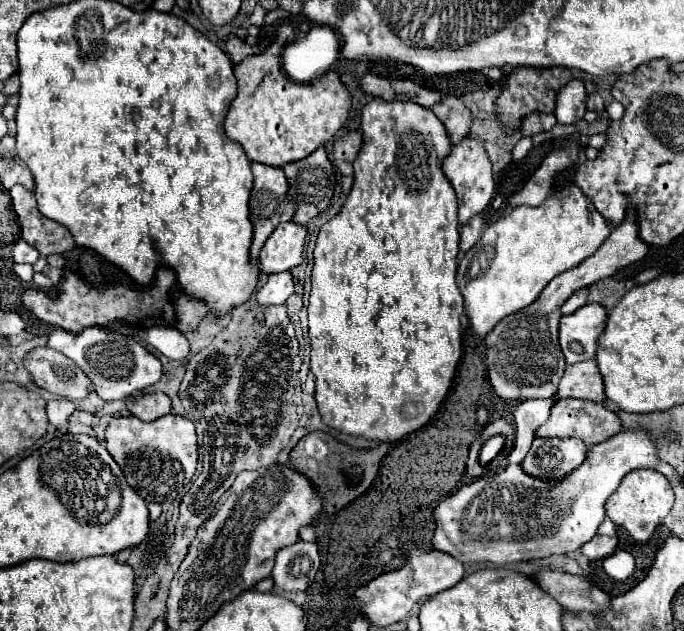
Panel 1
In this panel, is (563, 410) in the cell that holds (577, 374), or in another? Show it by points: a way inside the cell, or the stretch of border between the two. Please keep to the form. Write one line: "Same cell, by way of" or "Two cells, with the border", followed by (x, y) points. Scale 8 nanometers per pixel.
Two cells, with the border (557, 399), (576, 398), (588, 401), (595, 401), (596, 403), (606, 403)

